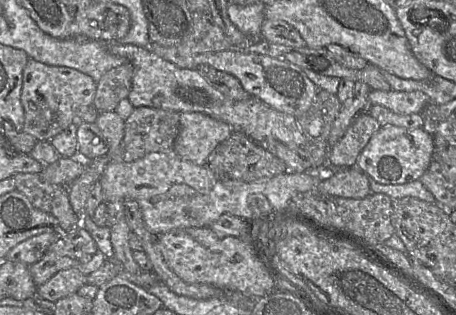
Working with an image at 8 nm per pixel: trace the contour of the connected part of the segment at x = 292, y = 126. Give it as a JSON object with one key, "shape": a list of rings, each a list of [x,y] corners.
{"shape":[[[118,41],[105,42],[108,42],[110,53],[124,57],[133,64],[132,87],[127,98],[134,108],[148,106],[179,113],[200,112],[229,124],[233,131],[243,132],[258,144],[276,140],[304,147],[305,137],[296,117],[277,111],[255,97],[244,101],[231,100],[214,88],[198,69],[179,67],[156,55],[147,47],[122,44]]]}

